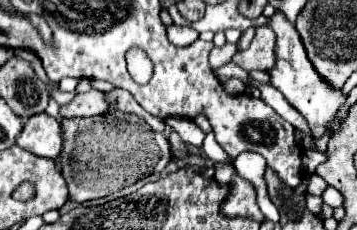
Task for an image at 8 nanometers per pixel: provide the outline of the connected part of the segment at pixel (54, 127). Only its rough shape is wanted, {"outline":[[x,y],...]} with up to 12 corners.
{"outline":[[30,116],[16,144],[56,158],[62,148],[60,122]]}

